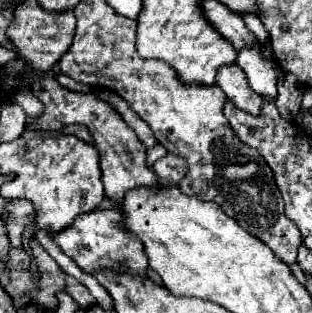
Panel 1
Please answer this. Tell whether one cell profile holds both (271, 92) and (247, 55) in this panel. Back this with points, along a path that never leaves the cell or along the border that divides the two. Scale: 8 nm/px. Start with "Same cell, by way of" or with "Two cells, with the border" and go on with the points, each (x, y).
Same cell, by way of (255, 75)

